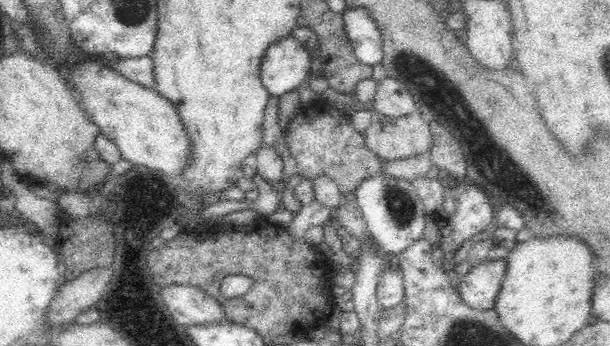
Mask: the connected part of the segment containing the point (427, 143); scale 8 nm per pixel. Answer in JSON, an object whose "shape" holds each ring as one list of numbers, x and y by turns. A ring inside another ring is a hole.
{"shape":[[419,111,393,118,377,116,364,134,368,148,386,161,428,152,433,141,429,121]]}

